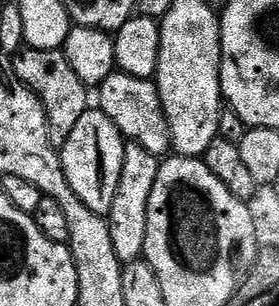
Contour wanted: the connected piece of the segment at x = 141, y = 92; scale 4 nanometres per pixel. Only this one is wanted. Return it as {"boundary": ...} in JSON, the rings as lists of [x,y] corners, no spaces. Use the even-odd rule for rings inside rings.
{"boundary":[[[115,70],[101,84],[100,92],[102,92],[102,101],[100,101],[102,111],[108,114],[108,118],[112,118],[112,122],[116,122],[116,126],[127,141],[138,143],[159,158],[165,157],[171,151],[170,121],[167,120],[166,110],[162,106],[162,94],[153,79],[145,80]]]}

